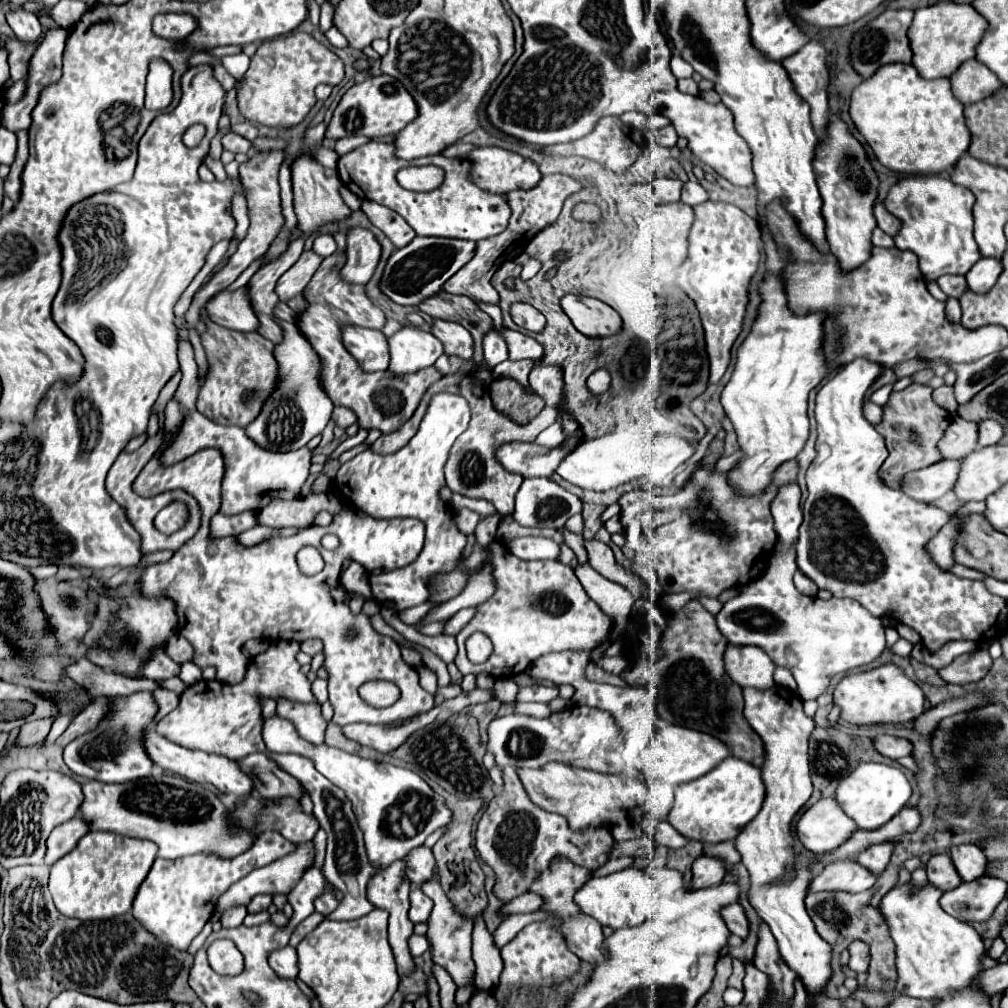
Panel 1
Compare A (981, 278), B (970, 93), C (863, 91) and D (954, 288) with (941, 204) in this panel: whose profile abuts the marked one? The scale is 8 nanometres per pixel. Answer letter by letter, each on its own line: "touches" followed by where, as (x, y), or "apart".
A: touches (973, 265)
B: apart
C: touches (921, 175)
D: touches (949, 274)

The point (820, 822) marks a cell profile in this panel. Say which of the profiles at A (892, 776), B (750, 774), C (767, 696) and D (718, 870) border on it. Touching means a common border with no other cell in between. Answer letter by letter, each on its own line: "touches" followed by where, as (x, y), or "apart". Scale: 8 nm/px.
A: touches (844, 812)
B: apart
C: touches (793, 833)
D: apart

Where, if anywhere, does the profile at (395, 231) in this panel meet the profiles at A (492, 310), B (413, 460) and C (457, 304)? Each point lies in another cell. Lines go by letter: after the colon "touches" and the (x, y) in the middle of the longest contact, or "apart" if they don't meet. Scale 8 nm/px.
A: apart
B: apart
C: apart

